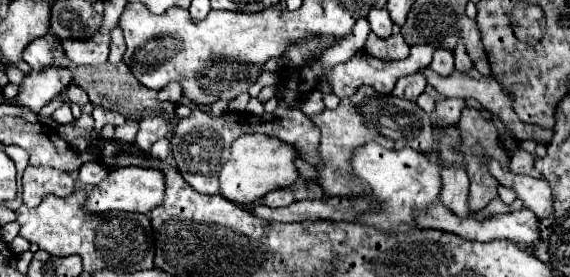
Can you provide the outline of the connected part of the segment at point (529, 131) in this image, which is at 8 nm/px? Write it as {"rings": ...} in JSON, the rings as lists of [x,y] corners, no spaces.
{"rings":[[[430,67],[420,69],[420,73],[424,73],[424,75],[426,75],[426,81],[445,98],[466,99],[466,97],[474,97],[476,101],[480,101],[484,109],[496,113],[496,115],[502,119],[502,123],[506,125],[506,129],[512,131],[516,139],[520,139],[520,141],[524,141],[524,139],[534,139],[534,141],[540,143],[540,145],[548,145],[548,141],[552,139],[552,131],[550,131],[550,129],[542,129],[542,127],[536,127],[536,125],[528,125],[528,123],[524,123],[524,121],[520,121],[520,119],[516,117],[516,113],[514,113],[514,109],[512,109],[512,99],[508,97],[506,91],[502,91],[502,87],[498,85],[498,81],[494,81],[494,77],[482,77],[474,67],[472,67],[470,71],[466,71],[466,73],[460,73],[460,71],[454,70],[448,77],[436,75]]]}

